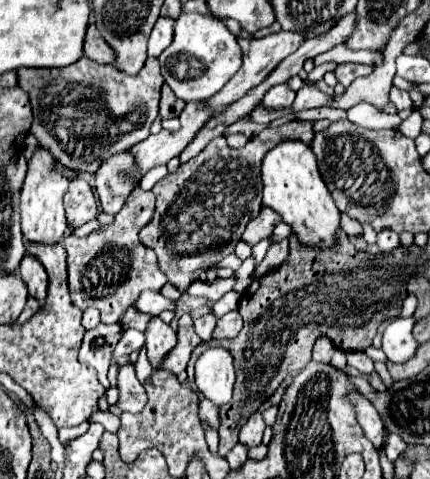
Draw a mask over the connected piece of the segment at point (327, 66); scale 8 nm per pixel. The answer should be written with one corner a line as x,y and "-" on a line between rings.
323,63
323,65
319,65
319,67
315,67
309,75
307,75
307,79
305,79
305,83
307,85
313,85
313,83
317,83
317,81
321,81
323,79
323,75
327,73
327,71
333,71
335,69
335,63

